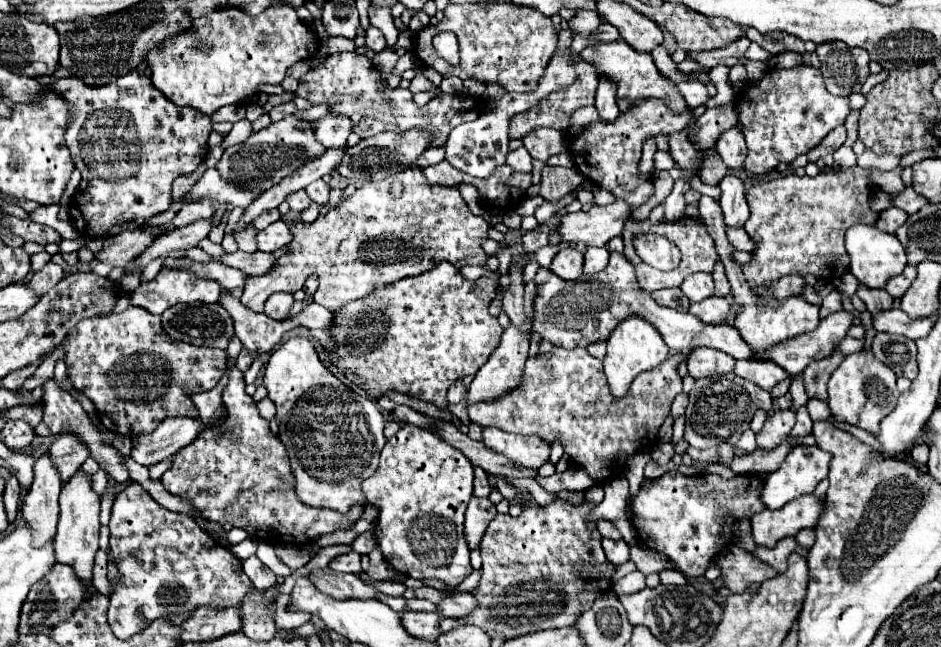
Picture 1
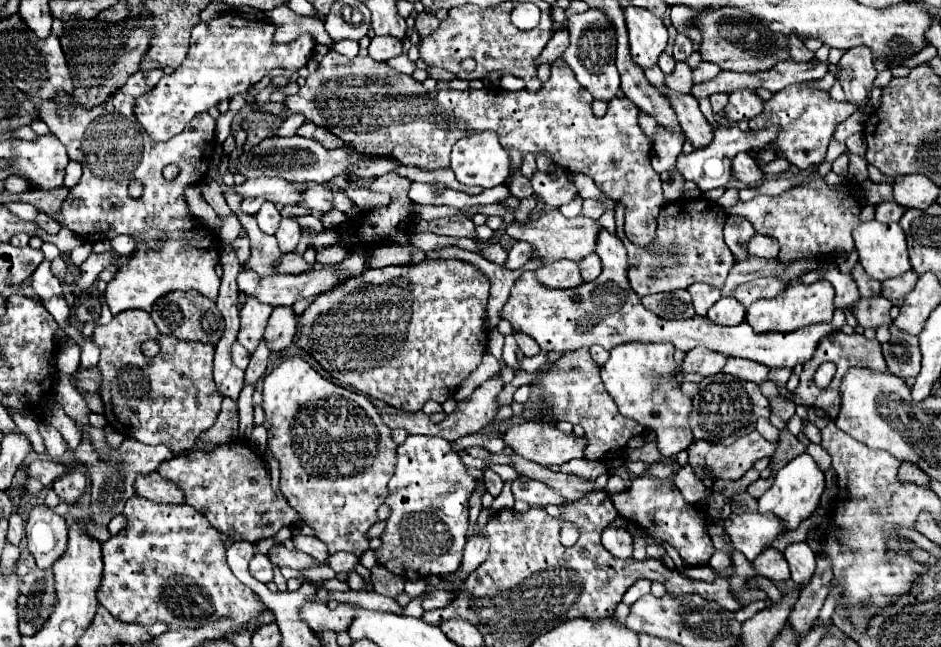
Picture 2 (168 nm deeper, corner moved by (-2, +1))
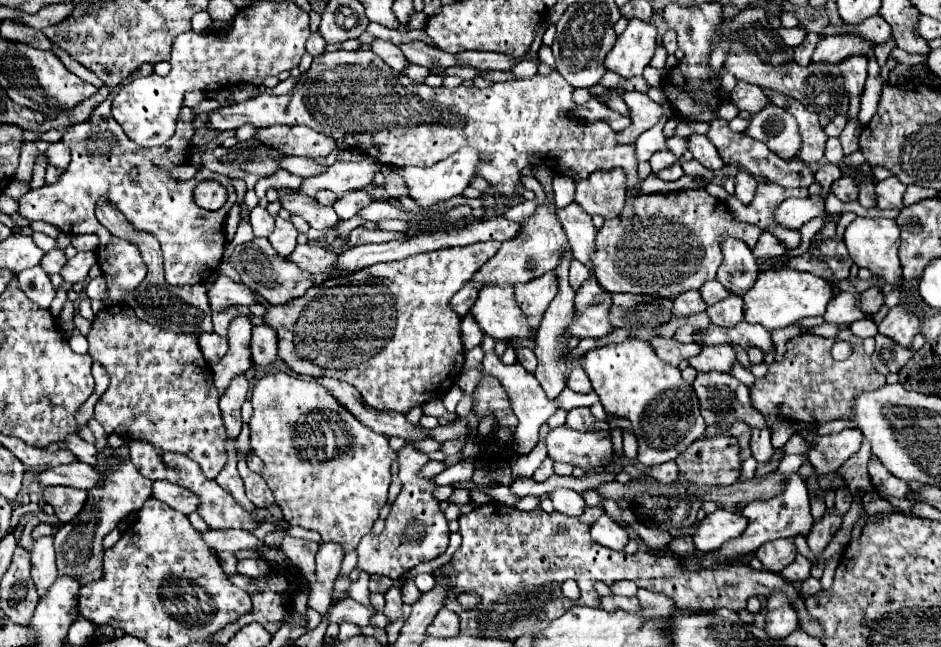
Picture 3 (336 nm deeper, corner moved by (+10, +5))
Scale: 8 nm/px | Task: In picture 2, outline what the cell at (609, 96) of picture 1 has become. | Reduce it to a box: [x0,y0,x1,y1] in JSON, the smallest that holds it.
[562,8,620,102]

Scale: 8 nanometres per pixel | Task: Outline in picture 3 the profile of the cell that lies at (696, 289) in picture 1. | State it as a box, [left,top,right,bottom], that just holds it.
[672,290,706,318]

